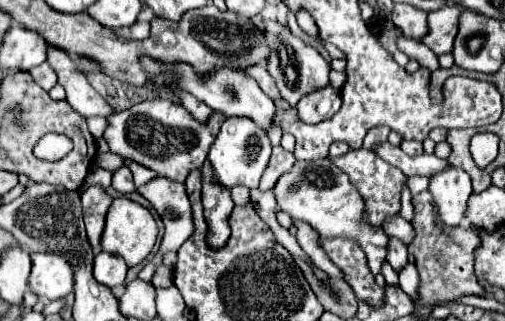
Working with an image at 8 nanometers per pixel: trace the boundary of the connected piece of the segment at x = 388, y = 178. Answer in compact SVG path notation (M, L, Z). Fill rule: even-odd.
M352 149L346 155L336 157L332 161L350 175L350 181L356 185L356 189L360 191L360 195L366 203L368 221L372 225L380 227L388 215L394 215L400 211L400 191L406 181L404 173L400 169L394 169L390 163L386 163L382 157L378 157L374 151L366 151L366 149L356 149L356 151Z

